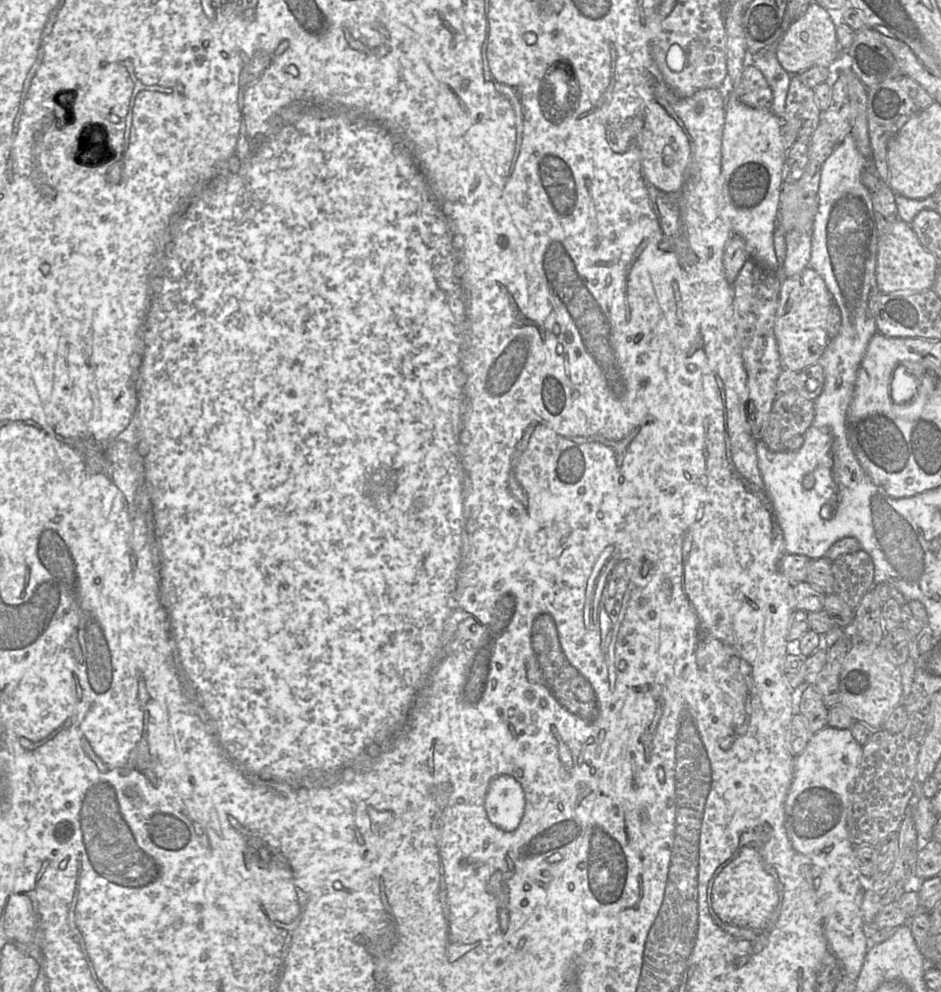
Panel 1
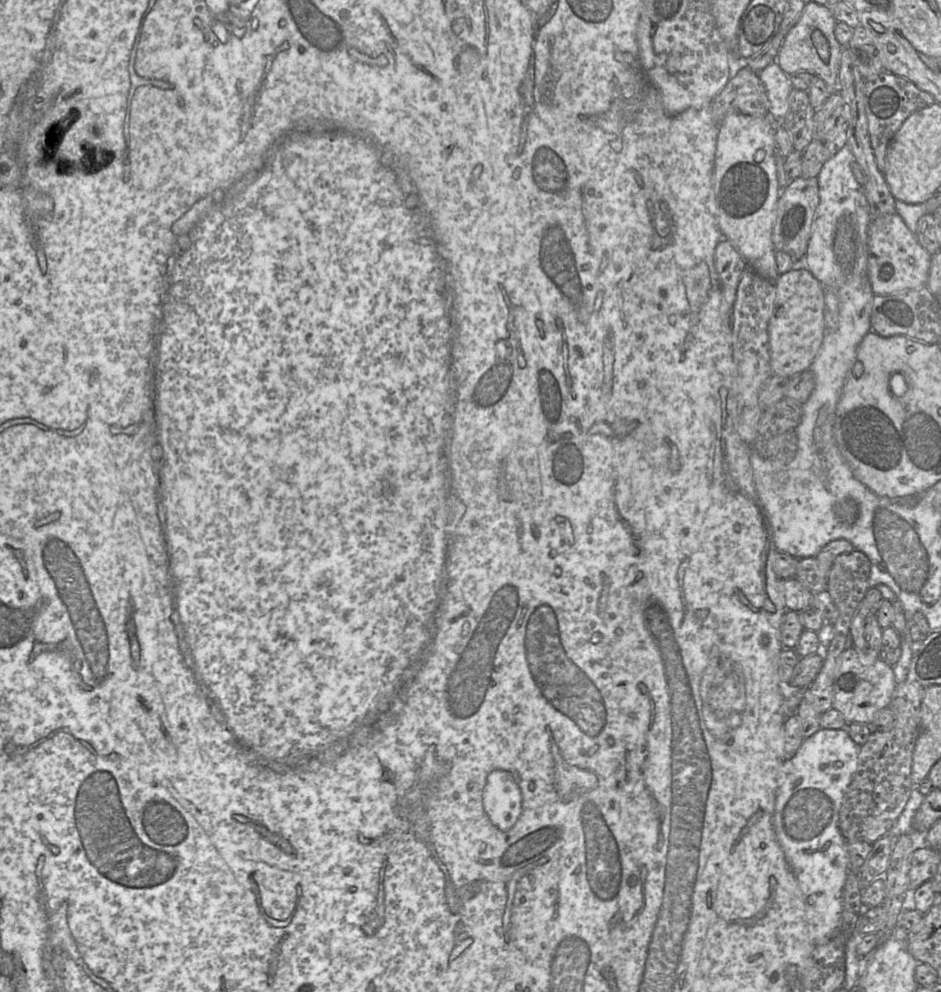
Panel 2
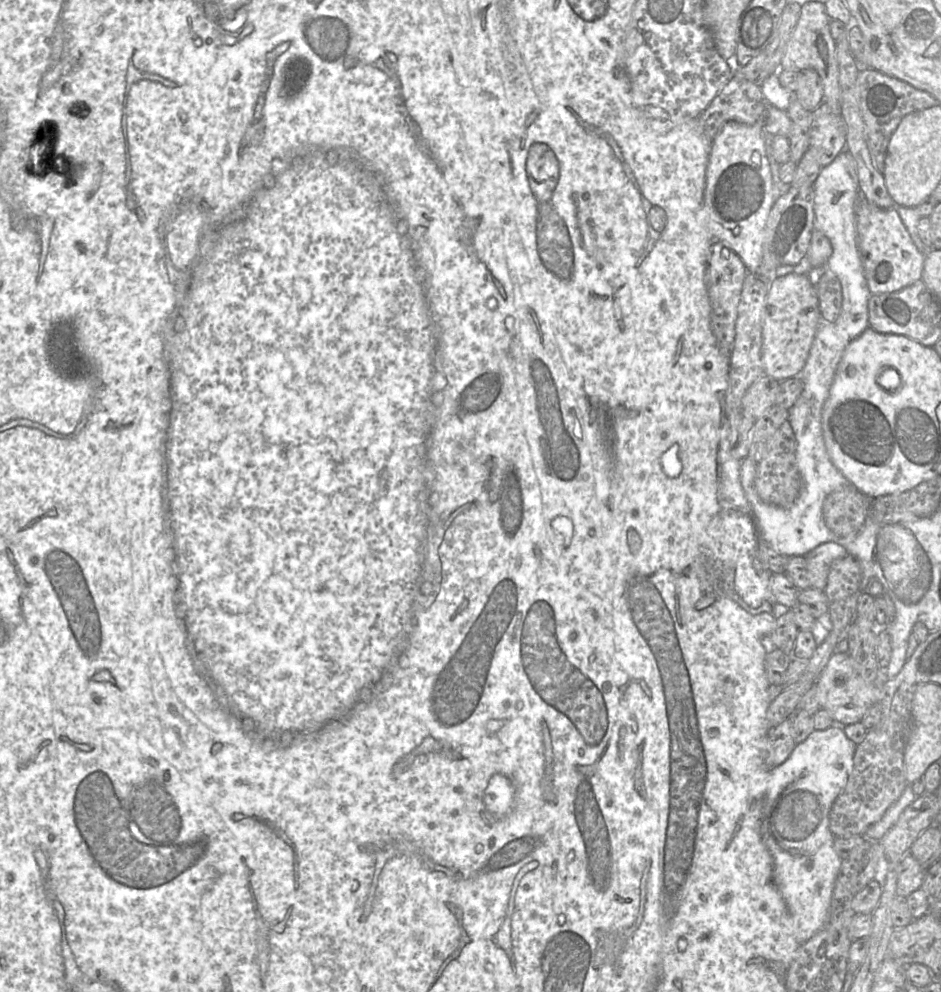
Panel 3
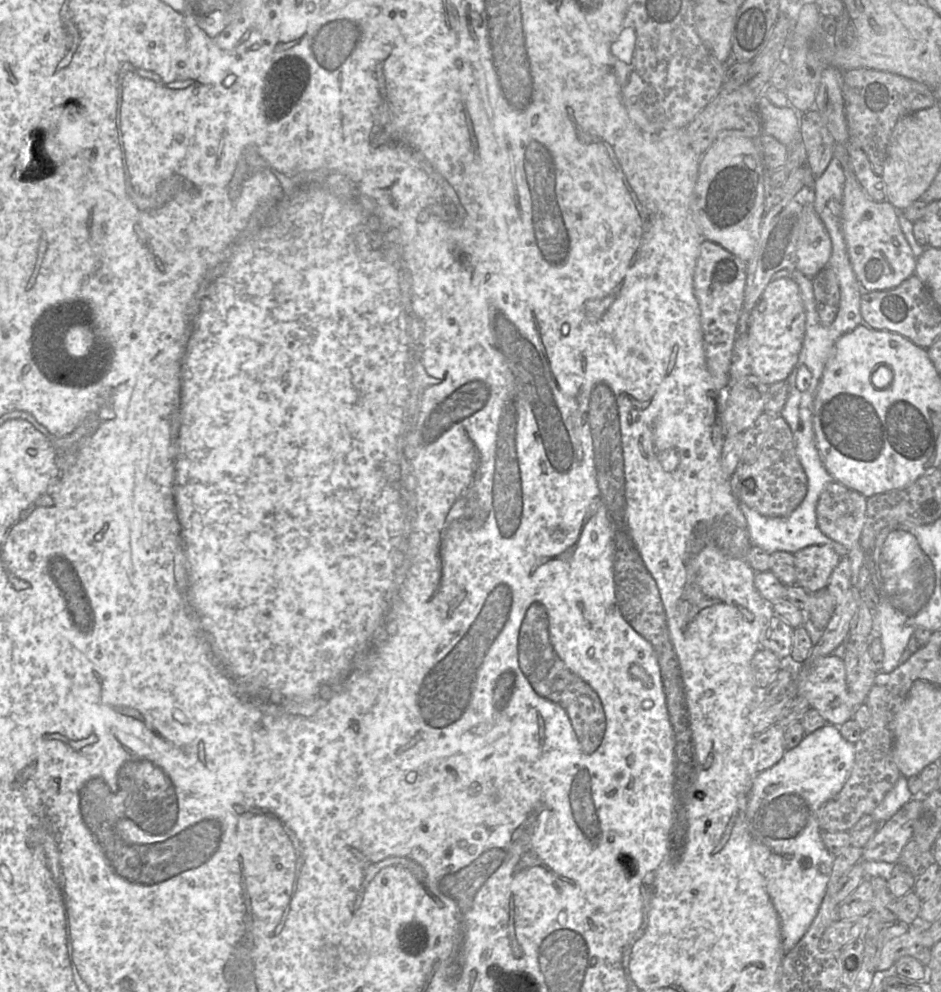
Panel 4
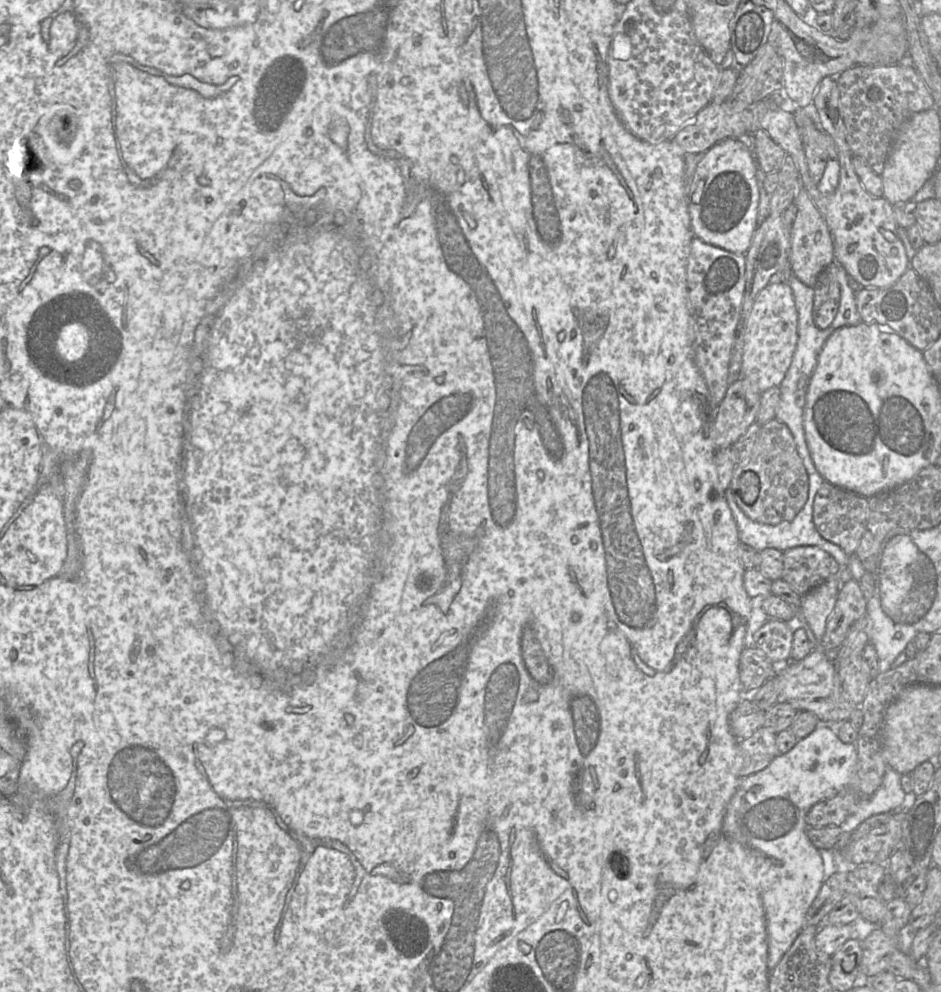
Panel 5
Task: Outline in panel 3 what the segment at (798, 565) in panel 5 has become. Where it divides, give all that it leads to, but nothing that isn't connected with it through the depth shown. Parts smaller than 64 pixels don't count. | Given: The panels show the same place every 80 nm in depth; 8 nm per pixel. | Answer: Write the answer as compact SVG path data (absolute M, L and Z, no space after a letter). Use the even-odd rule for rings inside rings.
M826 542L804 555L810 588L824 590L831 564L847 555L846 549L834 542Z

